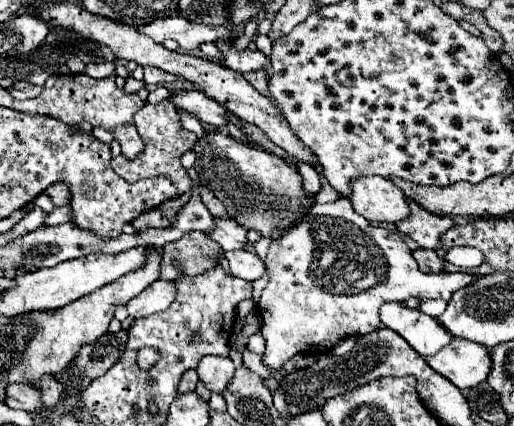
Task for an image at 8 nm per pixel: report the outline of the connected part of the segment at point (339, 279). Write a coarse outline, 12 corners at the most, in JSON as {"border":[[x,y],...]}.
{"border":[[348,198],[268,248],[264,366],[380,326],[474,274],[418,270]]}

